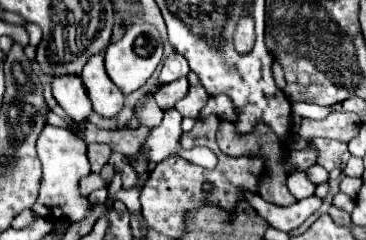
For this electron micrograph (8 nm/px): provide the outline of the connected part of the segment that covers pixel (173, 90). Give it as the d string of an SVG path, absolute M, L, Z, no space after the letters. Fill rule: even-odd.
M180 78L180 80L176 80L176 82L170 82L170 84L162 86L162 88L158 88L158 90L154 92L154 100L156 100L156 104L158 104L162 110L170 110L170 108L174 108L174 104L176 104L180 98L184 98L186 94L188 94L188 80L186 80L186 78Z

